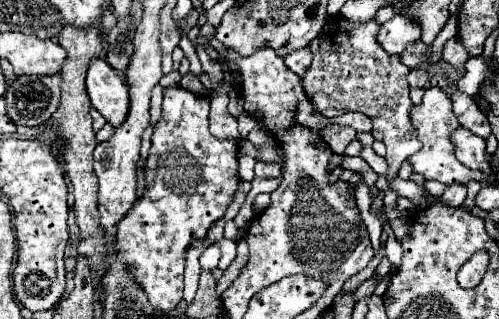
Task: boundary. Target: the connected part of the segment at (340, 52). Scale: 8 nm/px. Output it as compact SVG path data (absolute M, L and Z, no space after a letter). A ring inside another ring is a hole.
M340 16L328 20L320 34L312 40L310 52L314 56L308 74L304 74L302 86L312 104L322 116L334 118L344 112L362 112L372 118L372 136L386 144L388 162L388 182L398 174L400 164L420 150L420 140L416 128L410 120L412 100L408 96L410 88L406 76L408 66L400 62L400 56L390 56L380 50L376 42L376 30L380 26L374 20L368 22L348 22Z

